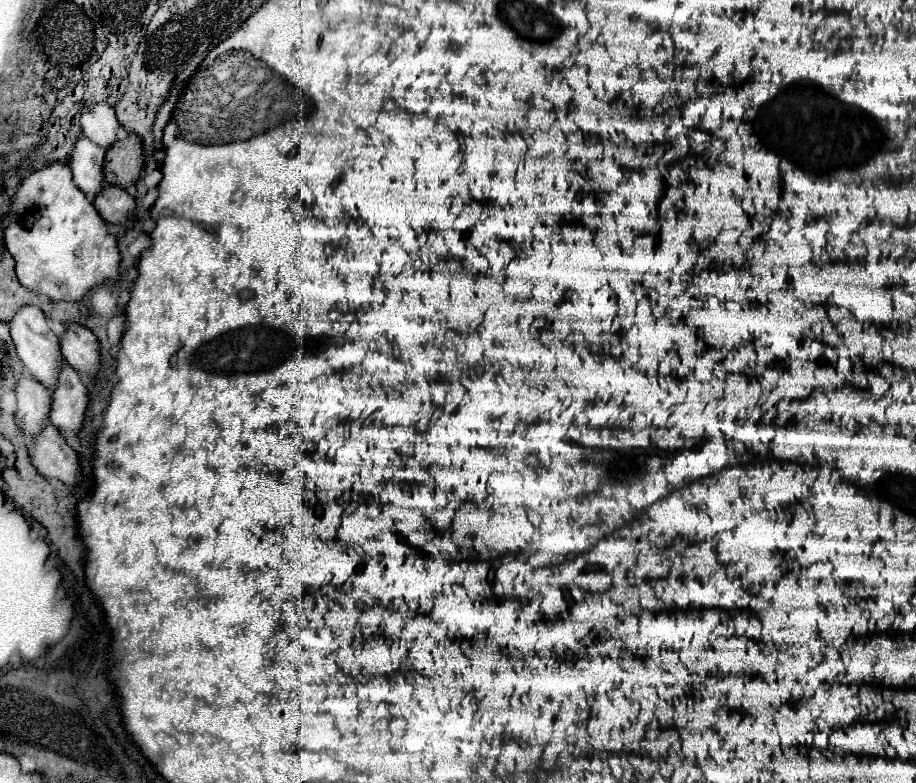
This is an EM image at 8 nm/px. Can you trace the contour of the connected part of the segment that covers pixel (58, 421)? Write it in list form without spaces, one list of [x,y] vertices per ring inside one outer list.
[[[61,364],[55,388],[51,388],[49,420],[59,430],[71,430],[75,434],[83,424],[85,406],[87,406],[87,386],[69,364]]]

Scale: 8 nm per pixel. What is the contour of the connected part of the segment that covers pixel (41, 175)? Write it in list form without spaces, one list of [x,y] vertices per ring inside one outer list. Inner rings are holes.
[[[81,134],[67,158],[69,168],[65,168],[63,162],[49,162],[43,168],[33,170],[21,180],[21,186],[9,200],[9,212],[3,228],[5,248],[15,260],[17,280],[25,288],[37,288],[37,294],[45,298],[81,300],[93,286],[107,278],[117,278],[117,238],[107,228],[105,220],[97,216],[93,202],[89,202],[105,184],[101,176],[103,154],[105,150],[101,146]],[[33,210],[37,210],[37,222],[33,222],[33,228],[27,230],[23,220],[25,214],[31,214]]]

